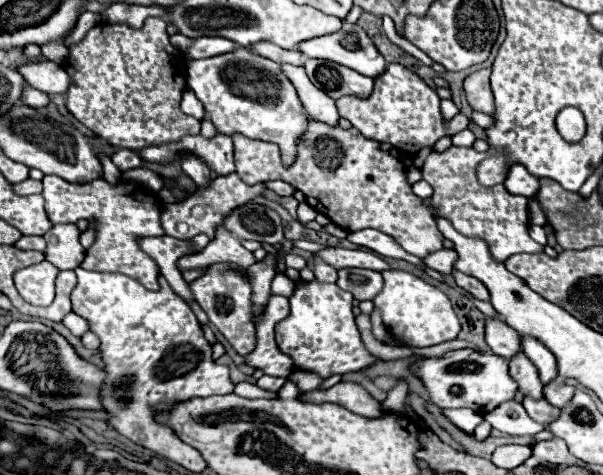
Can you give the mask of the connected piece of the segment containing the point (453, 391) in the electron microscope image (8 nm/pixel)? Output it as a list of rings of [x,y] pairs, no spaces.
[[[454,350],[444,358],[420,358],[412,364],[412,372],[422,380],[430,402],[438,408],[470,408],[478,414],[486,414],[504,400],[514,398],[518,390],[518,384],[508,374],[506,360],[474,350]]]

